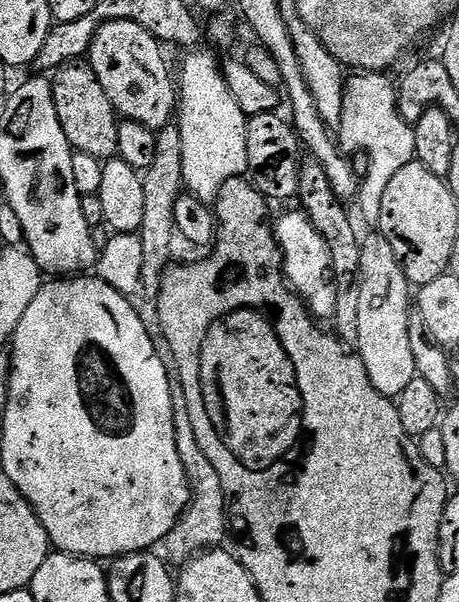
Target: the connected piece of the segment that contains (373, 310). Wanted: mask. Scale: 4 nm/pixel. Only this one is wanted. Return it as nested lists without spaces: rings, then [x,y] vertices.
[[[372,231],[369,237],[365,236],[360,243],[362,251],[362,295],[358,306],[358,339],[355,348],[360,354],[362,363],[370,375],[370,383],[382,391],[382,395],[396,399],[410,383],[410,379],[416,377],[414,367],[414,355],[410,351],[410,310],[414,301],[408,292],[410,286],[402,267],[398,263],[398,255],[394,255],[394,247],[386,243],[384,234],[379,231]]]

